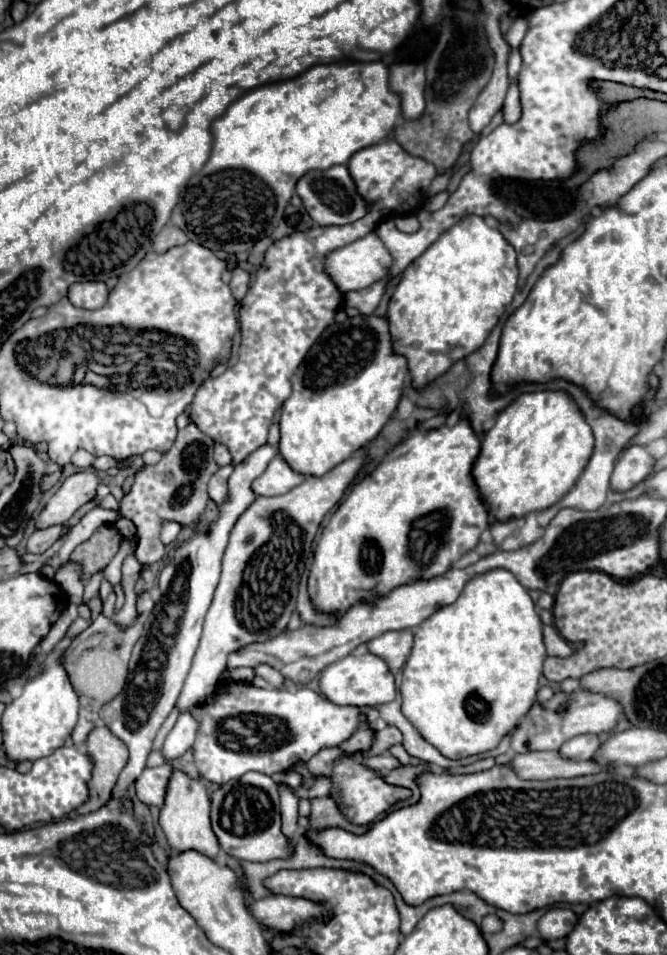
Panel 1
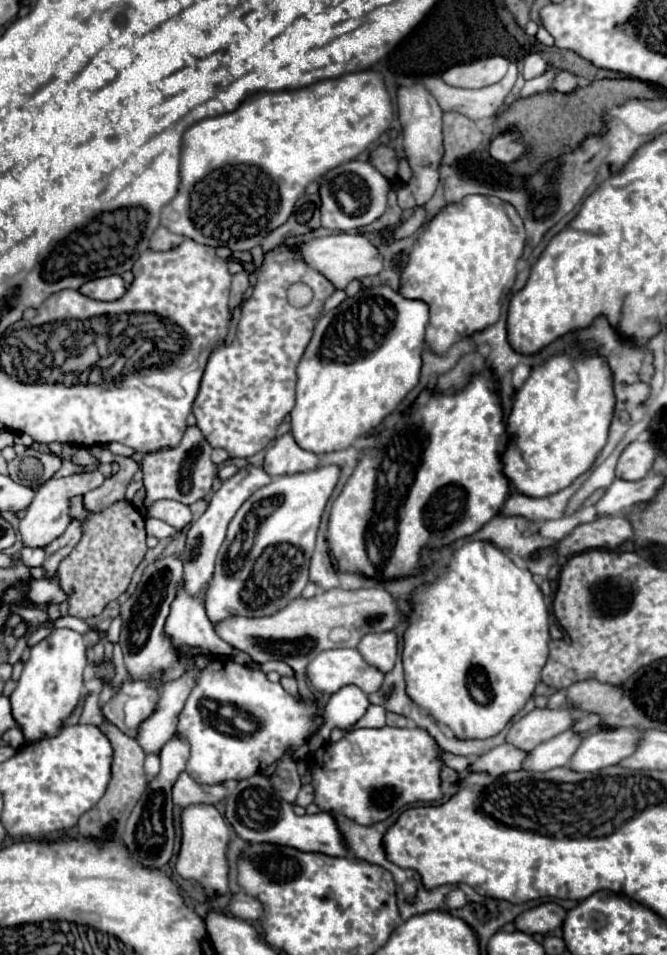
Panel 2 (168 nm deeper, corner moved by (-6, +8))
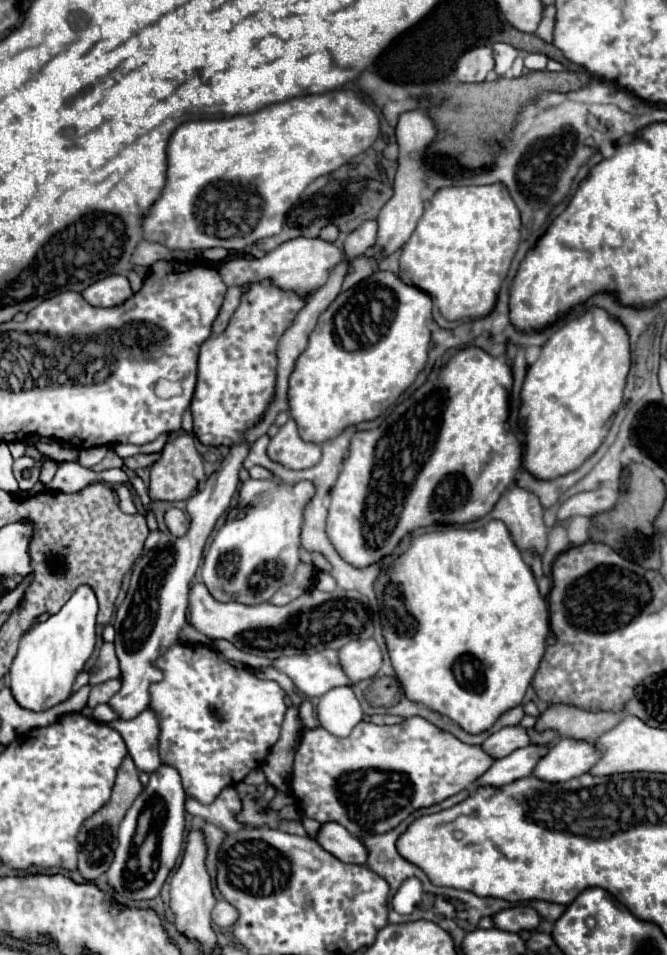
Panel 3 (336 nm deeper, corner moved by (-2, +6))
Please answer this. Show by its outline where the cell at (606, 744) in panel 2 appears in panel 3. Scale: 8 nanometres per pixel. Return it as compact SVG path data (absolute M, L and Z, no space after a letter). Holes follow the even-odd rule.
M560 739L546 757L536 765L534 773L538 779L560 783L580 777L602 757L602 751L594 743L582 739Z

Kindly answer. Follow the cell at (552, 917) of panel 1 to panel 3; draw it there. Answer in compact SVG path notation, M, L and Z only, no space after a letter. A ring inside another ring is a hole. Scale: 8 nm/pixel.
M512 907L512 909L504 909L502 913L494 915L494 925L510 933L520 933L524 929L532 931L540 925L540 921L542 917L532 907Z

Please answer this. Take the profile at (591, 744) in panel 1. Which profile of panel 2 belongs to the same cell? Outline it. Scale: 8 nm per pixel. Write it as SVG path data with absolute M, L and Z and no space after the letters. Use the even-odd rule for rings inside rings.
M564 731L564 733L548 739L546 743L540 743L530 753L526 753L522 769L524 771L550 771L556 767L564 767L564 765L568 765L570 757L576 751L576 747L580 745L580 741L582 741L580 735L576 735L572 731Z

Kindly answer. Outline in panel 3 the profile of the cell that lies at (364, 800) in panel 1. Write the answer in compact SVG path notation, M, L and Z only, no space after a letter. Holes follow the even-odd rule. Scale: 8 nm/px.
M410 717L398 725L360 721L348 737L334 737L322 727L304 729L290 789L306 817L318 823L338 821L354 837L364 837L386 833L412 811L472 789L494 761L482 747L466 745L422 717Z

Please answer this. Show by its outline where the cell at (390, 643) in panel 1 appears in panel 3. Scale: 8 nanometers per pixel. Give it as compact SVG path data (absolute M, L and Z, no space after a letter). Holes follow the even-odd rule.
M374 639L350 641L338 651L338 655L342 669L346 669L346 675L354 683L374 677L382 667L382 651Z

